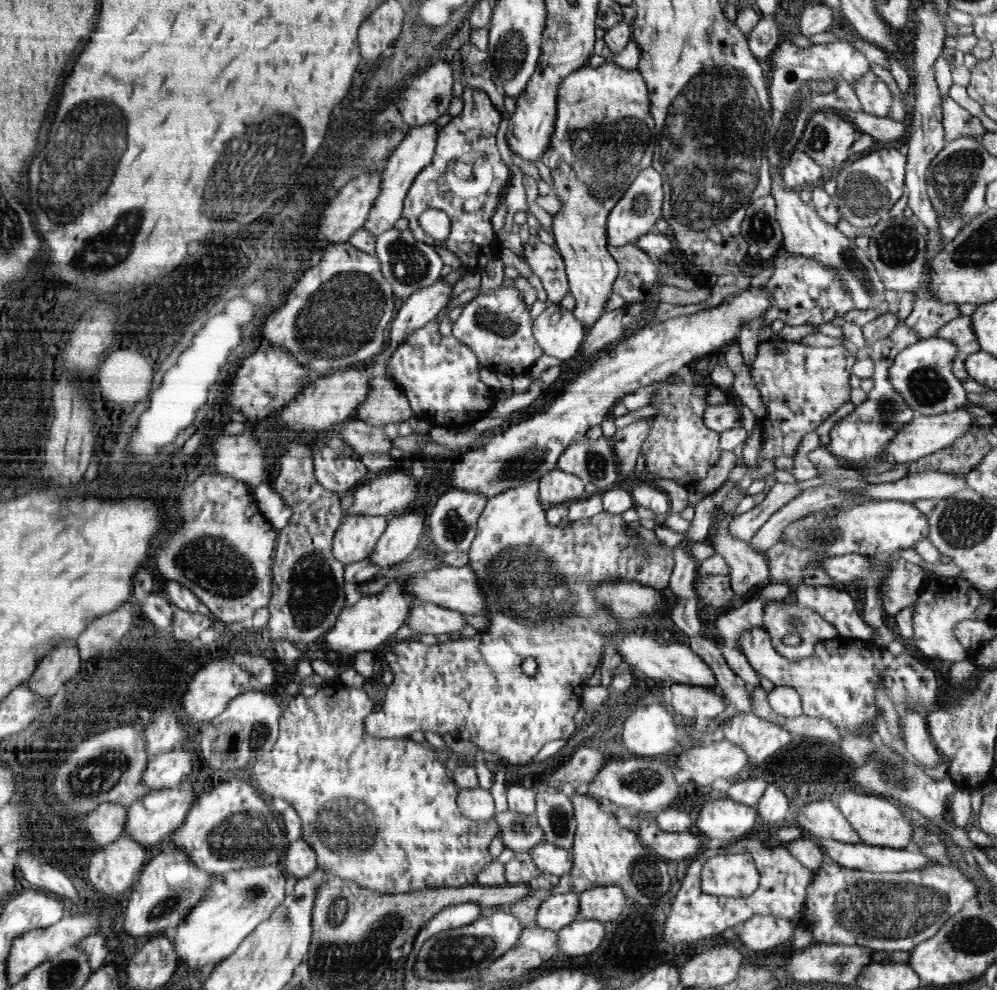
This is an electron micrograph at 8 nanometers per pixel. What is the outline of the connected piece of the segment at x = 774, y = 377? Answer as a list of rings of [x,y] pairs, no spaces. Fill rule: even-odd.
[[[775,339],[773,341],[762,341],[759,343],[759,345],[757,346],[757,355],[756,355],[756,358],[754,359],[754,361],[752,361],[752,363],[750,363],[748,365],[749,367],[749,371],[750,371],[750,374],[751,374],[751,377],[754,379],[754,382],[755,382],[755,385],[756,387],[758,387],[758,390],[761,394],[761,399],[762,399],[762,402],[764,402],[764,406],[766,406],[766,416],[765,418],[761,421],[762,422],[762,436],[761,438],[763,439],[762,440],[762,459],[760,458],[760,456],[758,456],[758,464],[760,464],[760,462],[763,460],[763,459],[769,459],[771,461],[774,462],[774,459],[778,456],[780,456],[781,454],[785,454],[786,456],[791,456],[794,458],[794,455],[795,453],[797,452],[798,450],[798,447],[800,445],[800,441],[802,438],[804,438],[804,436],[806,436],[806,434],[810,434],[810,432],[814,432],[816,430],[816,428],[818,428],[818,426],[820,426],[820,424],[822,424],[822,422],[824,420],[826,420],[827,418],[830,418],[830,416],[832,416],[832,414],[834,414],[834,412],[836,412],[836,410],[838,410],[838,408],[840,408],[840,406],[842,406],[842,404],[846,404],[846,402],[849,402],[850,401],[850,392],[852,392],[852,388],[850,387],[850,376],[852,376],[852,370],[853,370],[853,366],[854,366],[854,363],[855,363],[855,360],[857,359],[856,355],[853,355],[851,354],[848,349],[846,349],[846,347],[843,347],[842,345],[839,345],[839,346],[805,346],[805,345],[802,345],[802,343],[797,343],[795,341],[786,341],[786,340],[783,340],[783,339]]]

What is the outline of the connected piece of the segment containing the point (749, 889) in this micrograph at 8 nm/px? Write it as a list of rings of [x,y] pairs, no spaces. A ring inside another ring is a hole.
[[[750,851],[720,854],[712,857],[703,866],[702,888],[708,894],[728,896],[728,898],[746,898],[759,888],[759,884],[759,867],[752,860]]]

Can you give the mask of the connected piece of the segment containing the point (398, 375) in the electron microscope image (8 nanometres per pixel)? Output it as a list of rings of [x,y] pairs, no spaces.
[[[438,318],[412,333],[403,342],[388,364],[388,374],[407,392],[412,414],[444,428],[472,426],[484,418],[497,401],[495,388],[480,380],[479,358],[471,347],[460,342],[453,333],[444,336],[438,331]]]

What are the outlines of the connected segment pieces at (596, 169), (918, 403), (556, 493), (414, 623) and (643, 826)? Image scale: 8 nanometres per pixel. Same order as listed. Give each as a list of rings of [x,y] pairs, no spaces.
[[[604,62],[598,68],[589,66],[576,70],[559,86],[555,134],[550,147],[543,154],[542,162],[554,178],[552,193],[562,204],[560,211],[553,215],[554,244],[566,263],[569,289],[576,299],[576,307],[572,312],[584,325],[584,332],[588,332],[599,320],[606,304],[606,296],[610,294],[610,290],[614,290],[612,282],[618,280],[619,276],[619,262],[616,262],[607,249],[608,217],[620,197],[639,176],[638,172],[642,173],[644,168],[650,167],[652,154],[644,154],[642,148],[646,148],[646,144],[654,138],[656,127],[651,114],[650,90],[638,70],[625,70],[613,62]]]
[[[940,336],[921,338],[896,355],[895,364],[888,371],[890,384],[906,400],[906,404],[912,406],[916,415],[936,416],[942,412],[959,410],[962,406],[968,406],[969,402],[968,392],[952,372],[952,363],[958,354],[960,352],[956,344],[952,344],[950,340],[944,340]]]
[[[558,468],[544,474],[539,480],[539,500],[545,505],[563,505],[564,500],[580,498],[584,494],[584,482],[578,475]]]
[[[424,602],[416,604],[410,609],[404,624],[410,626],[418,634],[437,637],[441,634],[462,630],[468,624],[462,615],[460,612]]]
[[[650,817],[639,819],[640,838],[644,844],[650,849],[655,850],[661,857],[669,858],[669,860],[682,860],[697,856],[701,846],[700,840],[696,838],[695,833],[680,834],[666,832],[662,830],[656,822]]]

